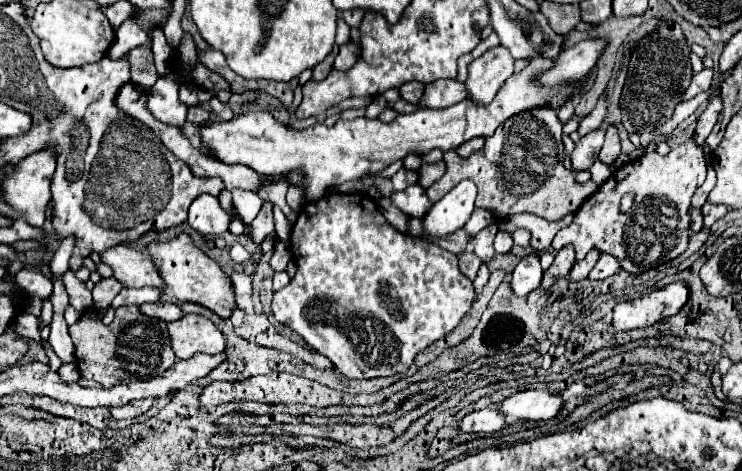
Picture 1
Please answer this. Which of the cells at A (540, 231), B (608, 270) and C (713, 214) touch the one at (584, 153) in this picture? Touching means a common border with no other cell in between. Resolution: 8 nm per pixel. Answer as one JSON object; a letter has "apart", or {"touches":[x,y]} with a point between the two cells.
{"A":"apart","B":"apart","C":"apart"}

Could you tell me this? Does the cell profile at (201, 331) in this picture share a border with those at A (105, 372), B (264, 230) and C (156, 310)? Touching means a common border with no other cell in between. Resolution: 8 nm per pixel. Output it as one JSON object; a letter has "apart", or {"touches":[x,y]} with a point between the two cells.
{"A":{"touches":[170,341]},"B":"apart","C":{"touches":[175,319]}}

